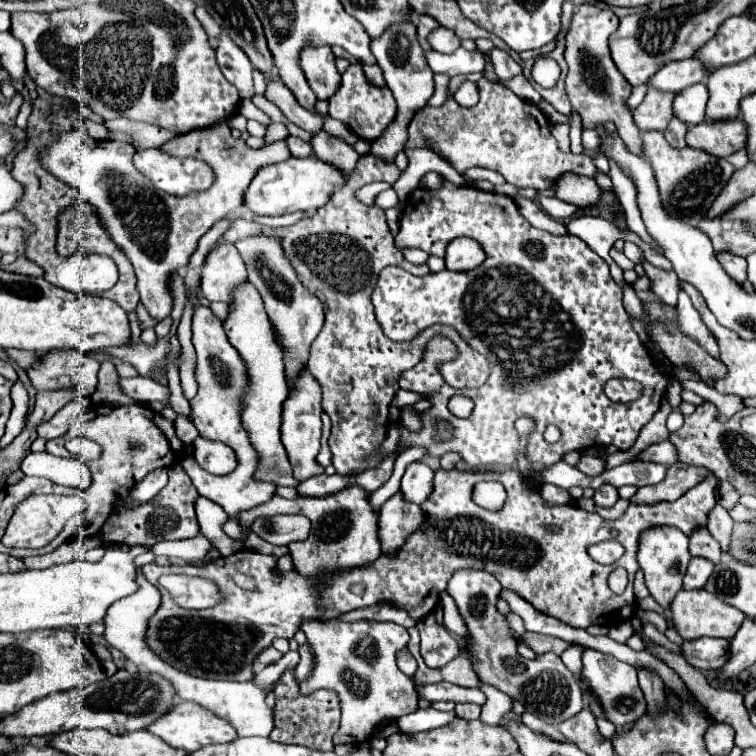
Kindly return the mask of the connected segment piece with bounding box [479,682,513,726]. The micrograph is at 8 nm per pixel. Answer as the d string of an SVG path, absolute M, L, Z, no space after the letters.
M483 682L479 684L479 688L481 688L481 690L485 692L485 696L487 696L487 702L485 702L483 710L481 710L479 720L481 720L483 724L497 726L497 724L499 724L499 718L501 718L505 712L513 710L513 700L511 700L507 694L501 694L497 688L487 686L487 684L483 684Z

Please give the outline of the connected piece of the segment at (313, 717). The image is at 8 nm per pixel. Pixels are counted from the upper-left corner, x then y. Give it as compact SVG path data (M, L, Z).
M287 670L275 690L275 728L271 732L273 742L285 742L285 744L301 744L311 750L333 750L333 734L339 726L339 700L331 690L321 689L309 696L303 696L299 692L299 684Z

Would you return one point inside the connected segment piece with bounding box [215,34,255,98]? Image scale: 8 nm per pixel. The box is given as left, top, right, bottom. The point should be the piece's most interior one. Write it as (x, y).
(234, 64)

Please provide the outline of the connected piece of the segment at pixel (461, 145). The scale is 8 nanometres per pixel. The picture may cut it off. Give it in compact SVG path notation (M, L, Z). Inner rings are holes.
M487 78L479 80L479 102L473 108L463 108L453 98L447 98L439 108L423 106L417 110L409 124L407 146L425 146L425 136L431 138L433 148L445 154L449 164L459 172L473 166L489 168L499 172L509 184L533 188L537 192L553 190L559 176L565 172L587 178L595 178L597 174L597 168L587 154L567 154L559 150L557 140L551 136L549 120L535 104L521 100L509 88ZM505 132L513 136L513 144L505 144L502 136Z

